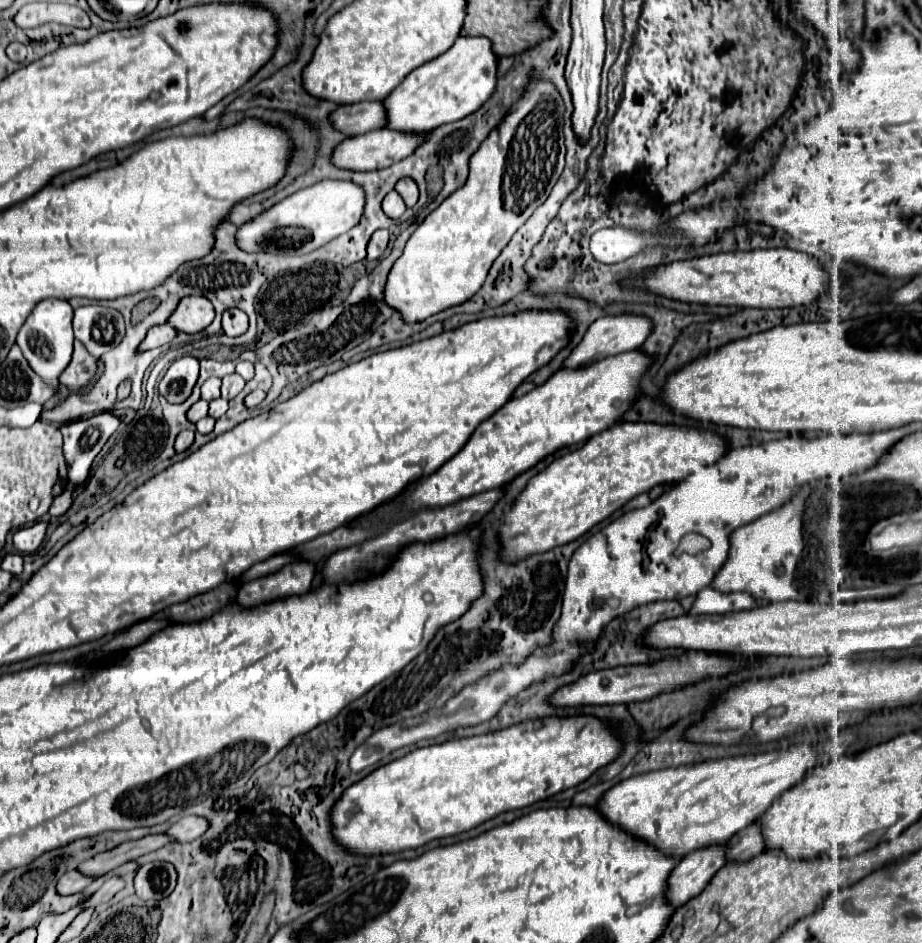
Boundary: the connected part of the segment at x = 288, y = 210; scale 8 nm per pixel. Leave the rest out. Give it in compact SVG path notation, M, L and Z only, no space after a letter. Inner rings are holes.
M323 180L303 188L267 212L237 230L237 244L245 252L277 252L277 254L309 254L333 238L349 232L359 224L365 208L365 192L359 184L343 180Z

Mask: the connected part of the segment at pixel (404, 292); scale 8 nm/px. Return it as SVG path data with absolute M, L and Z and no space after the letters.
M533 82L525 96L511 106L505 120L489 134L469 162L469 178L463 188L453 192L423 224L411 234L403 254L395 260L385 282L385 304L401 314L407 324L421 322L451 306L469 300L483 286L493 260L507 246L511 236L527 222L535 208L549 196L565 166L563 146L563 100L553 84Z

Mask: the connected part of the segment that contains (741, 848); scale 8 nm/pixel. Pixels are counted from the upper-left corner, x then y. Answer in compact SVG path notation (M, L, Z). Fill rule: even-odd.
M761 822L749 824L727 842L727 858L729 860L749 860L755 854L765 852L765 838Z

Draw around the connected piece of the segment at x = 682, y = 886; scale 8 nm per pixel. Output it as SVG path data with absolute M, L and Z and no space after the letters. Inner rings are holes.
M713 844L709 848L693 850L681 858L677 868L669 876L667 896L673 906L685 904L693 896L697 896L697 892L701 892L705 884L709 884L713 874L717 874L725 866L723 850L725 844Z

